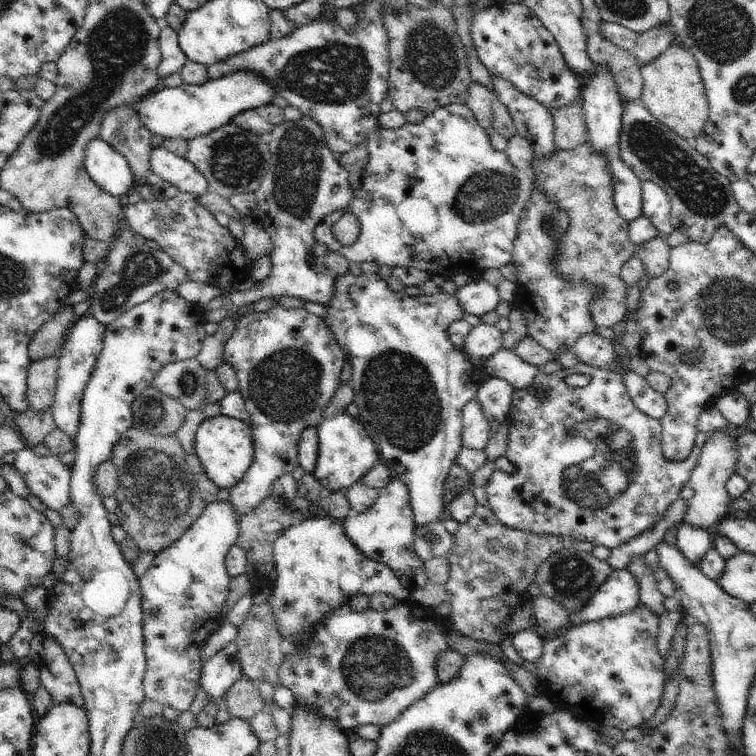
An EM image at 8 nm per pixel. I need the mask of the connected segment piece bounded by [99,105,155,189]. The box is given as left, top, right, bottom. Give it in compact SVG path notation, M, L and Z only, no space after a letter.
M132 105L113 108L102 120L99 137L126 158L136 189L143 184L153 184L155 180L149 161L152 135Z

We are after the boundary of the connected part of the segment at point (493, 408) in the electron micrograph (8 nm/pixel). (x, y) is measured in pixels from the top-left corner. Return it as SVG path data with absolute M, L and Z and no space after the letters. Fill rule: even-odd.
M492 377L482 383L476 396L488 420L508 422L511 396L514 391L515 388L506 379Z

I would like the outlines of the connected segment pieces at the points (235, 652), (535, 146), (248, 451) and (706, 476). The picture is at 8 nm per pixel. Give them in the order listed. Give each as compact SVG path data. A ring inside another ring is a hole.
M235 641L203 663L200 684L218 705L224 703L226 691L243 675L239 650Z
M492 76L497 99L511 114L517 134L530 141L534 157L544 159L556 150L550 109L519 91L509 80Z
M226 415L204 419L195 434L193 452L202 463L203 472L219 489L236 486L254 460L255 448L250 422Z
M727 429L716 431L702 445L700 456L691 472L691 479L688 484L694 490L694 496L687 501L688 511L682 523L713 530L714 526L724 519L724 512L728 510L728 505L731 504L726 483L737 472L736 463L739 459L737 439L730 436L726 432Z

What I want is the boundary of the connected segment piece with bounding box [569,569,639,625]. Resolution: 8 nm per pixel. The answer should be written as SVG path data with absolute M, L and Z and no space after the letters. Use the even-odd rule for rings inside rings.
M614 570L604 584L597 588L581 610L569 613L572 625L581 625L590 621L599 621L628 612L639 603L637 580L624 570Z

